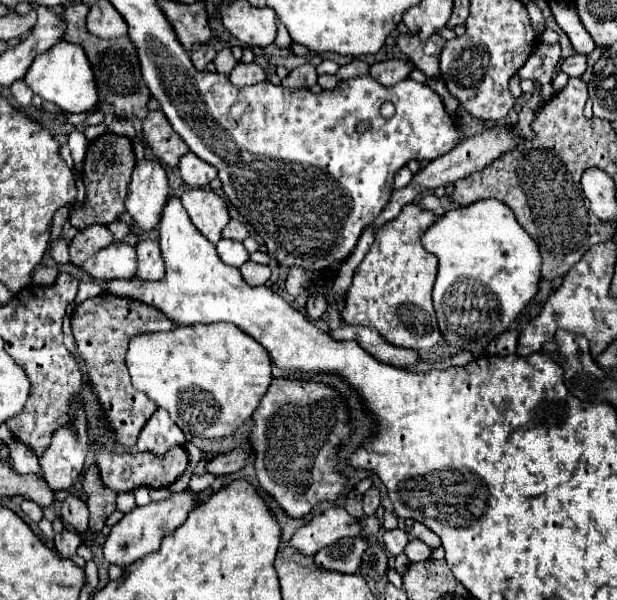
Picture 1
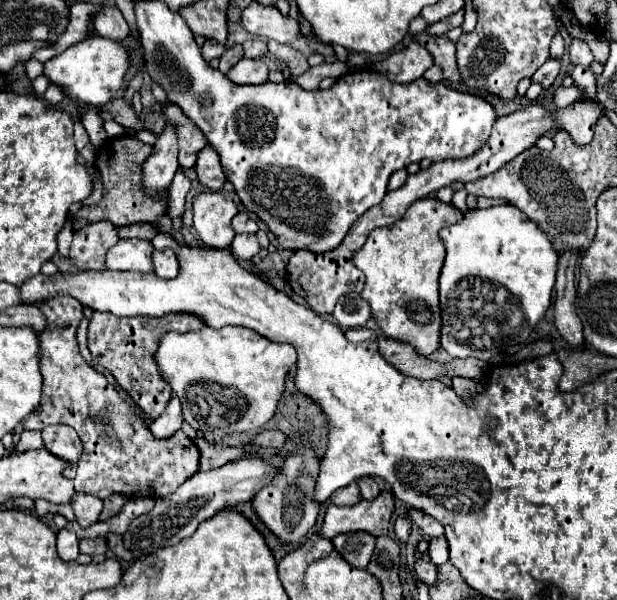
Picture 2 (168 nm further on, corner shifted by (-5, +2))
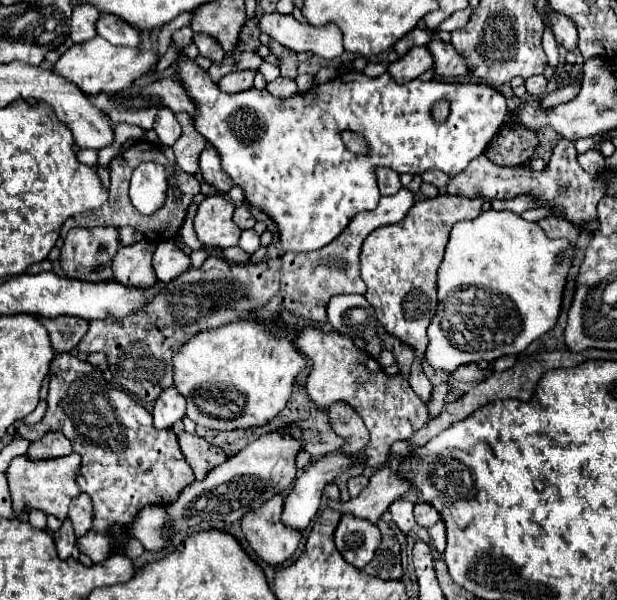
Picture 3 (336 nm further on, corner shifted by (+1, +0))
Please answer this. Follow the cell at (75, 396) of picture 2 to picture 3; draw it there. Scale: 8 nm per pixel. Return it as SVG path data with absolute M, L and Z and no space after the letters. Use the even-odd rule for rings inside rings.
M66 353L56 355L50 361L50 389L48 389L48 409L40 423L18 427L18 435L28 437L30 441L42 439L42 431L62 431L72 441L74 451L82 457L78 469L78 487L88 493L94 503L94 523L92 529L78 539L80 553L86 553L94 563L100 563L112 553L112 543L108 537L108 525L126 525L144 505L162 505L172 503L178 493L194 481L192 467L186 463L176 433L172 429L156 431L152 425L152 415L144 411L140 403L136 403L128 393L114 389L108 385L104 375L96 371L88 361L80 361L78 357Z

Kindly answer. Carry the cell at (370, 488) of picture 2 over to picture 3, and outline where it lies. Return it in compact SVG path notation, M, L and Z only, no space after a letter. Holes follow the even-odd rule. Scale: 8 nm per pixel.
M356 475L356 477L350 477L346 485L348 485L348 493L350 493L350 497L358 497L360 491L368 485L368 479L366 479L364 475Z

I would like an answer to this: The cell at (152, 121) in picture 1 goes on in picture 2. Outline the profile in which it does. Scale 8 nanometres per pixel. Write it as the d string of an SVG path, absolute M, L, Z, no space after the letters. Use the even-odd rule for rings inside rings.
M168 105L164 109L166 121L172 121L178 127L178 137L180 137L180 155L178 161L184 169L194 169L196 165L196 155L200 149L208 145L204 133L196 129L196 125L184 115L184 111L178 109L178 105Z

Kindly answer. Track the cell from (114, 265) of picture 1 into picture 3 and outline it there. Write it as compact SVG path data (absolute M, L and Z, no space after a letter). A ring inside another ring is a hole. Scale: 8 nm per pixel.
M138 241L128 247L120 247L118 255L112 259L114 279L126 283L128 287L152 287L156 279L152 269L154 243Z

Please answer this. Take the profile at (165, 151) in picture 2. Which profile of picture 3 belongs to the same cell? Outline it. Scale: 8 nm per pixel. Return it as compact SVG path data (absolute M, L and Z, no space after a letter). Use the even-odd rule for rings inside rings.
M160 109L154 121L154 131L158 133L158 141L162 147L172 147L172 143L176 143L180 135L180 123L170 109Z

